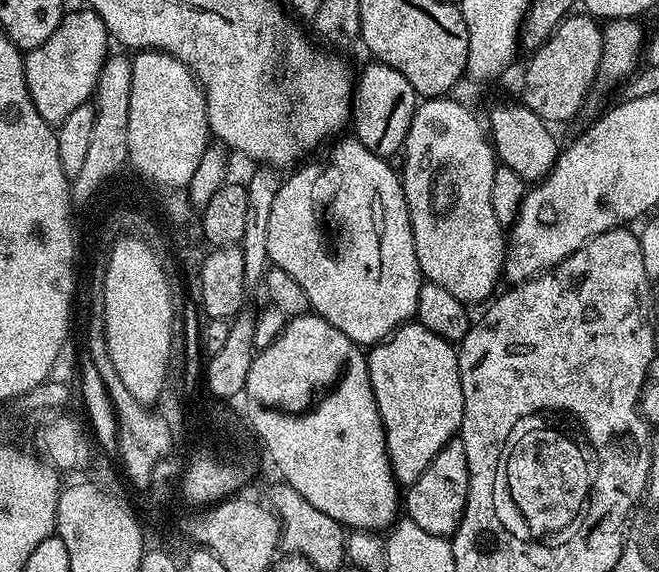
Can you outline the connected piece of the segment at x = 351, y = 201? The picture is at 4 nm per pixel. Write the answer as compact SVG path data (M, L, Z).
M355 138L344 139L337 139L331 145L331 147L333 146L333 156L329 158L328 165L321 172L319 166L316 164L308 164L305 168L297 167L291 173L293 176L289 180L287 177L281 183L278 190L278 198L274 198L274 210L270 210L268 259L275 267L286 270L286 274L293 276L298 282L298 286L302 286L302 290L306 290L306 298L308 299L311 311L315 315L320 316L326 322L330 322L330 326L342 330L342 334L346 334L346 338L350 338L354 343L361 346L375 346L381 340L388 339L397 328L409 323L415 317L422 277L420 275L420 267L418 266L418 254L414 246L412 223L410 222L410 214L408 213L408 203L404 197L404 185L401 177L388 164L385 157L375 156L370 150L366 150L366 146L362 146L360 140Z

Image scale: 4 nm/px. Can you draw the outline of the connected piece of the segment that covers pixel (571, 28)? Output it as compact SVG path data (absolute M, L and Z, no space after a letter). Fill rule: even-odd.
M584 12L566 16L548 39L533 51L524 72L521 103L548 124L570 119L599 75L603 52L603 29L593 17Z

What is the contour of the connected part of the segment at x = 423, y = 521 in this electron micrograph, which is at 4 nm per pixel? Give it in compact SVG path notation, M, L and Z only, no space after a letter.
M454 438L442 450L438 450L434 462L430 462L426 470L422 470L417 480L407 485L407 519L418 522L418 526L422 526L422 530L427 530L430 534L451 537L464 516L469 486L470 470L466 462L466 450L459 438Z

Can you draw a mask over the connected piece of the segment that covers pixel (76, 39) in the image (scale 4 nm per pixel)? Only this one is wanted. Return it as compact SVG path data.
M87 6L77 12L65 11L58 30L42 42L42 46L27 49L24 56L24 73L30 98L47 124L58 126L78 106L93 99L98 74L104 59L110 54L110 37L102 18Z

